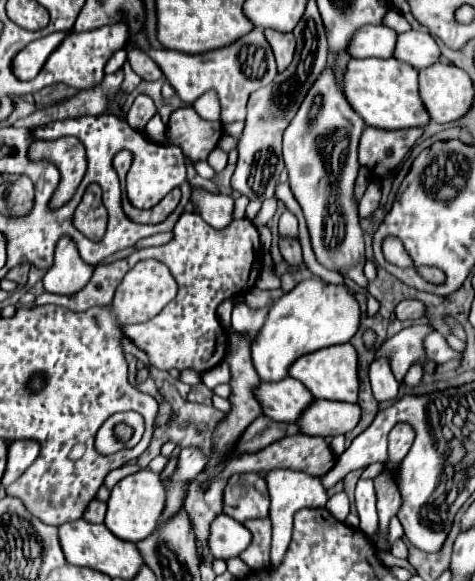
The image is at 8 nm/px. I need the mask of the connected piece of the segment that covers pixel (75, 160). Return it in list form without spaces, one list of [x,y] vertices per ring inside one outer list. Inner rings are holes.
[[[57,138],[49,142],[33,140],[29,146],[28,155],[35,162],[41,162],[41,160],[53,162],[61,172],[61,180],[59,180],[57,192],[49,200],[49,208],[61,208],[63,204],[67,204],[73,198],[87,170],[83,144],[77,138]]]

